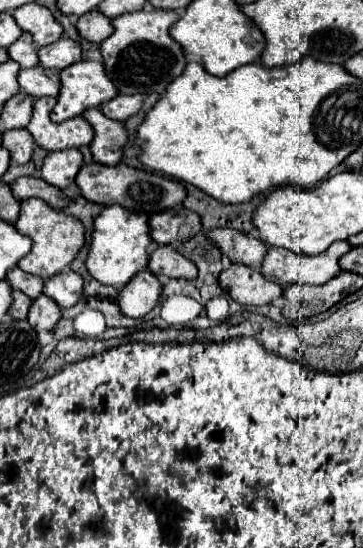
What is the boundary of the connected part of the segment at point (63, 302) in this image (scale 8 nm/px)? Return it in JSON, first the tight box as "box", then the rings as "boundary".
{"box":[43,269,83,309],"boundary":[[[65,269],[59,275],[47,279],[43,287],[43,295],[53,299],[61,309],[73,307],[79,301],[81,291],[83,291],[83,279],[71,269]]]}

